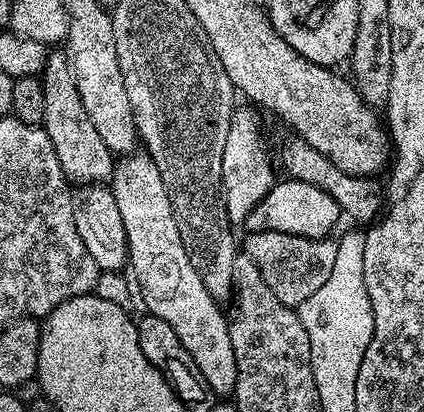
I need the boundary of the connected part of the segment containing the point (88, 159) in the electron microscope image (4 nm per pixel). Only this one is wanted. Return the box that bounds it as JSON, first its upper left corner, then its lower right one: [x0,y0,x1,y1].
[40,49,115,185]

